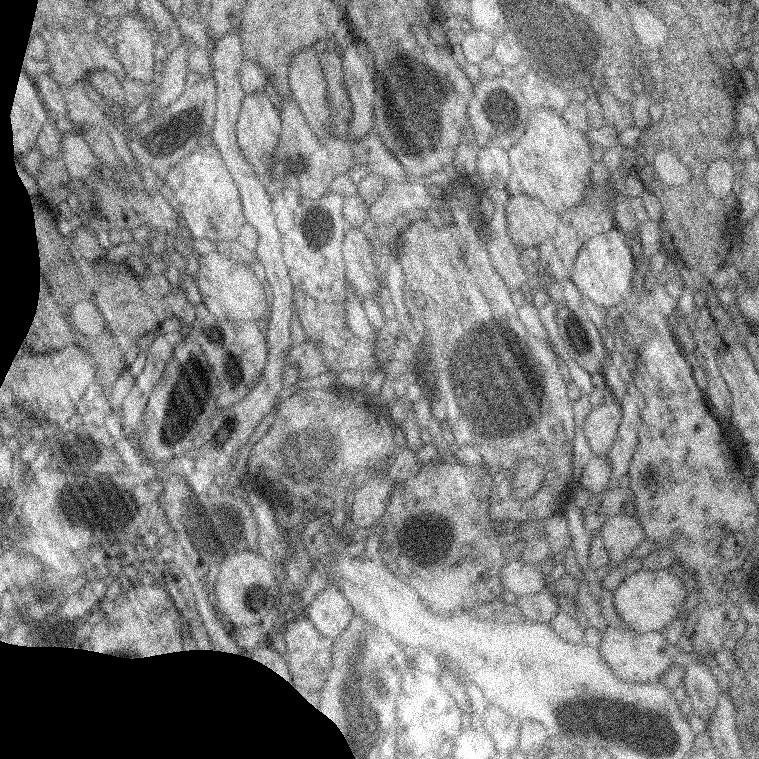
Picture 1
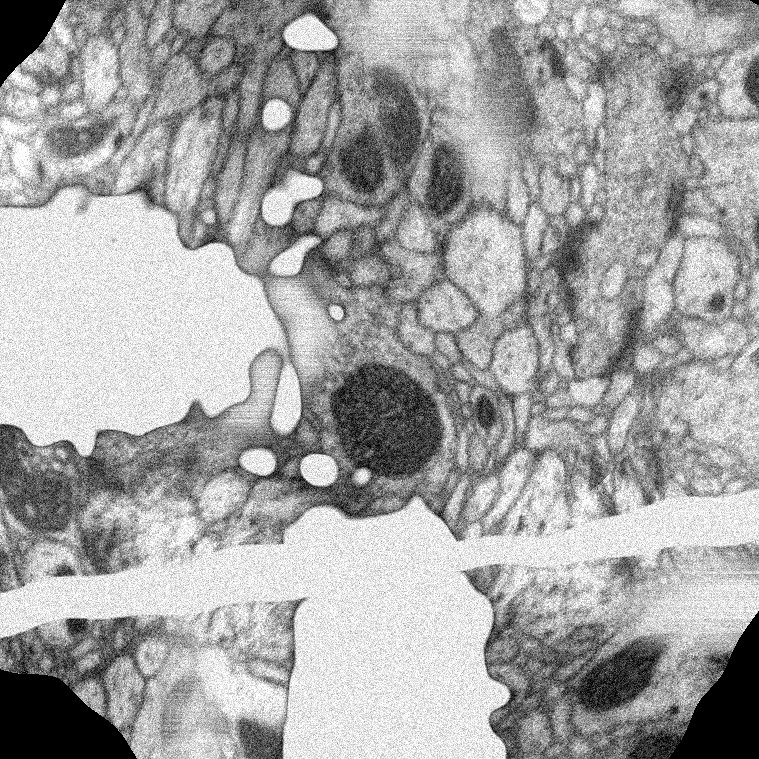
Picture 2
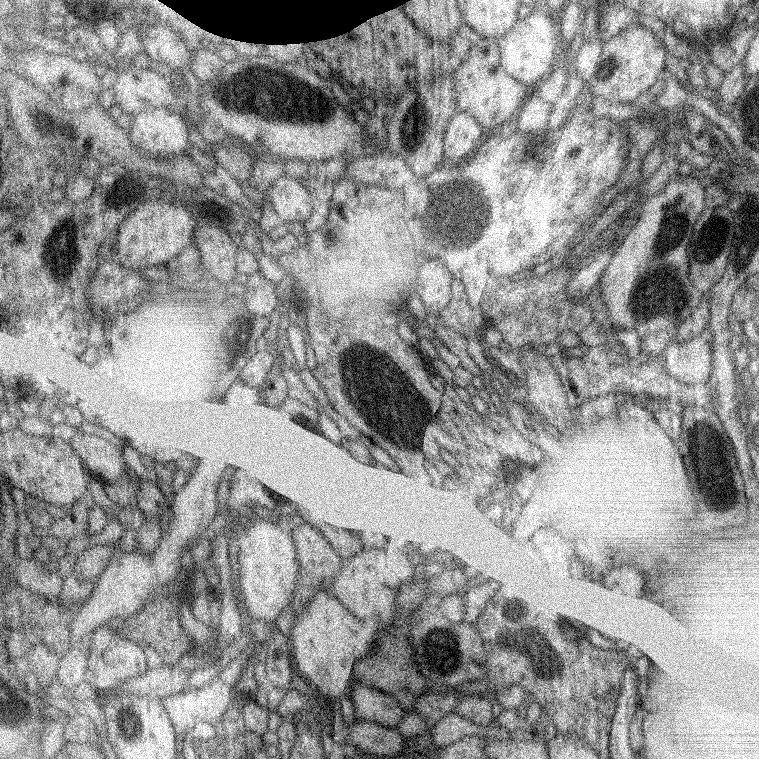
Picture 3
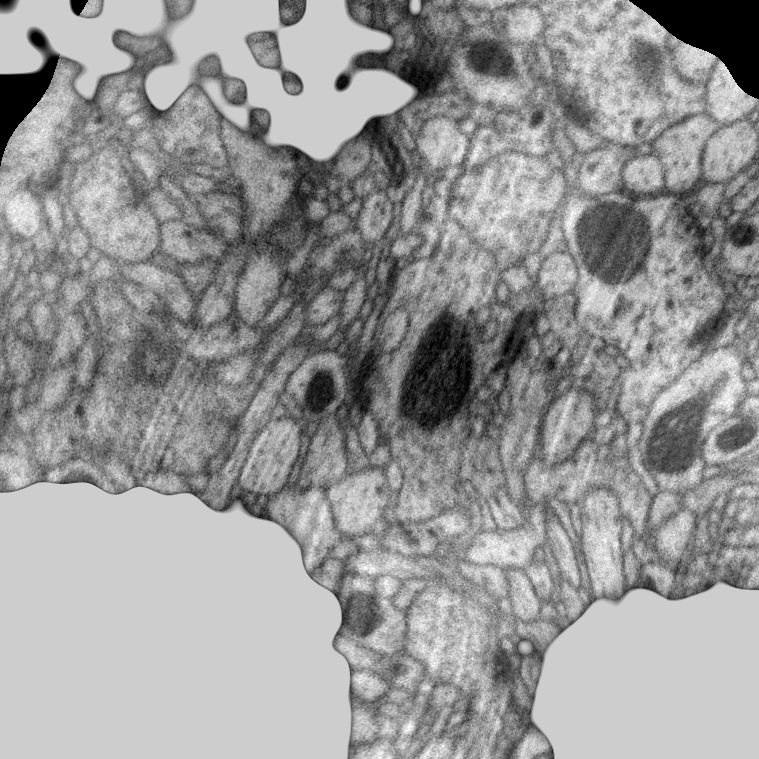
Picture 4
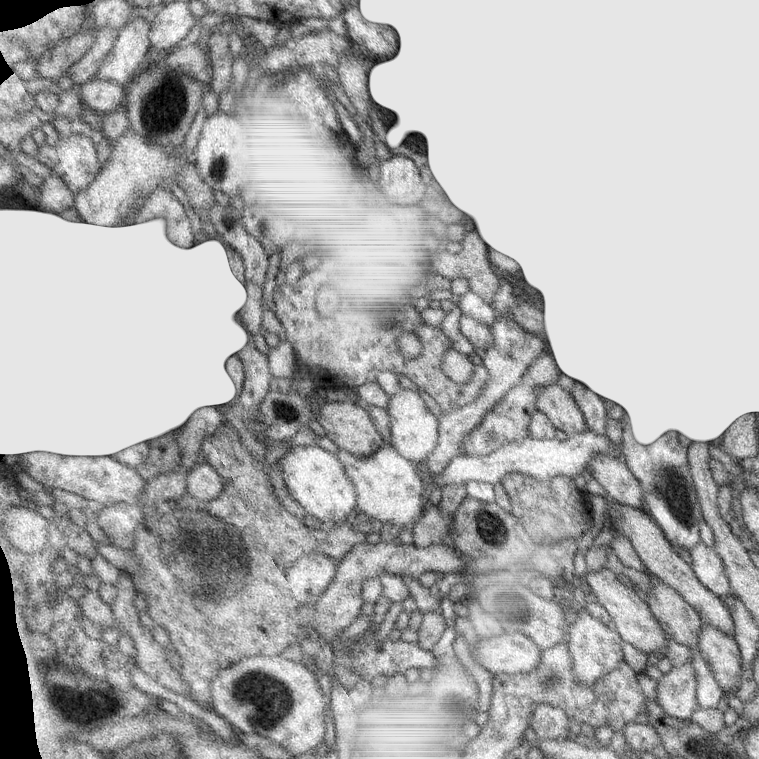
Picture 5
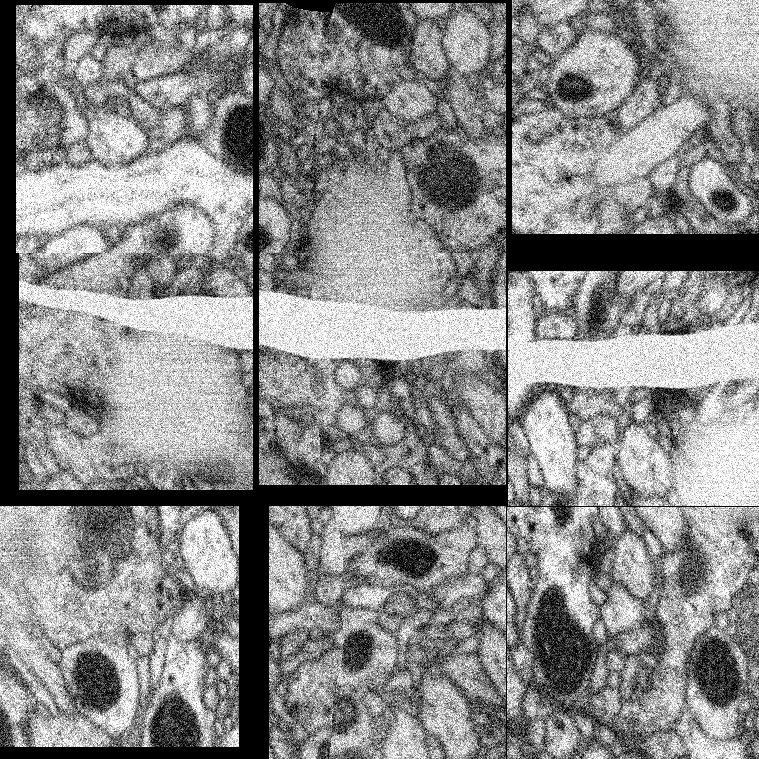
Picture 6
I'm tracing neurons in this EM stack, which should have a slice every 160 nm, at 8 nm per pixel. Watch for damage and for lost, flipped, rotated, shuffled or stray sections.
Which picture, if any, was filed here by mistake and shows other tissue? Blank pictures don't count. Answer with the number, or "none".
none

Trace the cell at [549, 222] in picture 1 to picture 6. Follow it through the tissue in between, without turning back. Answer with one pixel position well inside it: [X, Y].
[351, 480]

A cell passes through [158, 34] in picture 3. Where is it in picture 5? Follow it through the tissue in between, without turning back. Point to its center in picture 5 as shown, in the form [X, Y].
[104, 97]

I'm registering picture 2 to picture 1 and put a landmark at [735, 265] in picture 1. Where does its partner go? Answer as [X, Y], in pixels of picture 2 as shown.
[622, 386]

